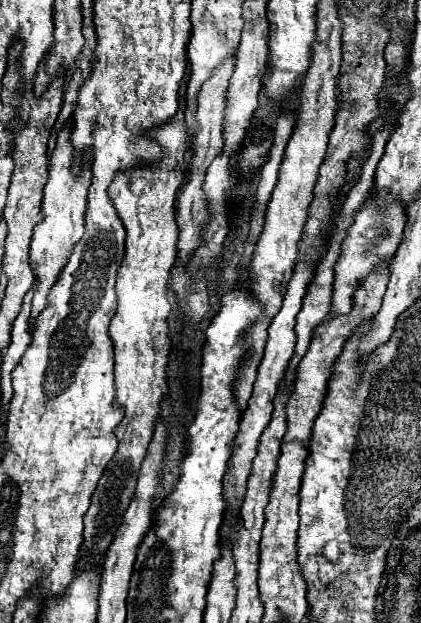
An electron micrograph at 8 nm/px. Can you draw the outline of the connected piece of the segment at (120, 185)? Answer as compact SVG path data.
M180 89L180 113L156 133L156 141L166 149L164 165L156 165L156 169L136 169L136 173L118 173L108 187L108 195L128 229L128 245L124 265L120 265L116 279L118 309L110 323L110 337L116 353L116 397L118 405L124 407L124 419L116 427L120 445L110 465L104 469L92 495L90 509L84 515L84 543L88 543L88 539L96 541L104 551L130 505L140 463L148 449L148 441L152 439L152 425L156 423L156 413L160 413L160 397L168 391L166 367L172 347L166 321L170 315L168 285L178 243L174 203L176 191L184 181L188 147L188 133L184 133L184 89Z

